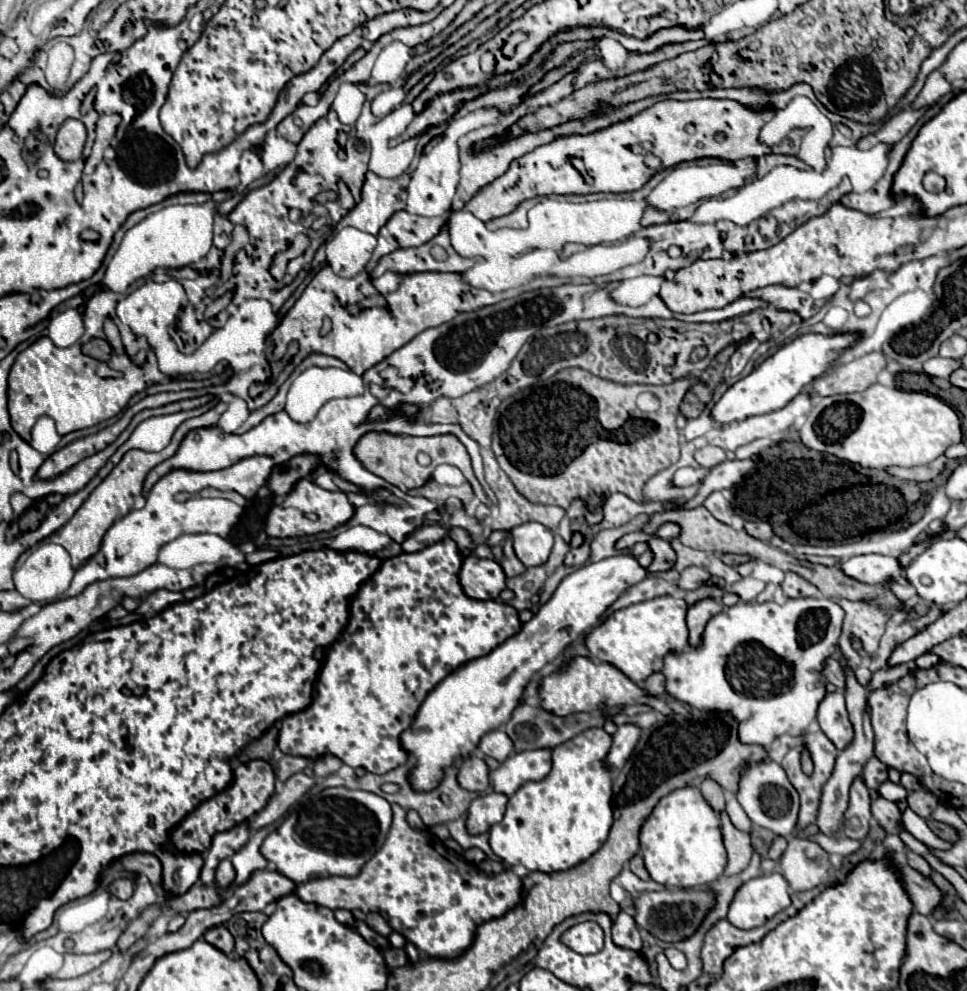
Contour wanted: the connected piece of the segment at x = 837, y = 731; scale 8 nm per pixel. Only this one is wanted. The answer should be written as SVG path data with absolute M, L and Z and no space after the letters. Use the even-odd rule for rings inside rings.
M841 692L827 694L817 710L817 720L825 736L835 744L837 750L843 750L853 740L853 726L847 716L845 698Z

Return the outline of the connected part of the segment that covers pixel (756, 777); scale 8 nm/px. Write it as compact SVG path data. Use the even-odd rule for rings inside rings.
M767 762L767 764L755 764L755 768L747 768L743 774L743 780L739 782L739 792L737 792L737 802L749 816L749 820L761 828L767 828L775 832L777 836L791 836L796 829L798 813L800 809L800 799L797 791L791 786L785 770L777 762ZM765 782L767 784L767 794L765 794Z

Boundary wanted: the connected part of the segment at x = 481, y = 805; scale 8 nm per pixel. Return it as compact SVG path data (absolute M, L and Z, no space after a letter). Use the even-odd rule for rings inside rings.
M497 792L477 796L467 810L467 822L465 822L467 832L473 836L489 832L493 824L503 820L505 804L507 804L507 796L499 796Z

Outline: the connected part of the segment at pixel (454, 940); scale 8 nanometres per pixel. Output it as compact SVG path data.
M393 804L393 826L383 848L363 866L355 878L329 876L323 880L309 880L297 886L297 896L307 902L331 910L363 910L379 912L389 926L407 942L415 944L427 958L455 960L475 938L477 926L505 916L521 902L523 882L511 870L495 876L485 876L475 864L463 856L453 854L439 840L439 854L435 838L409 826L407 810Z

